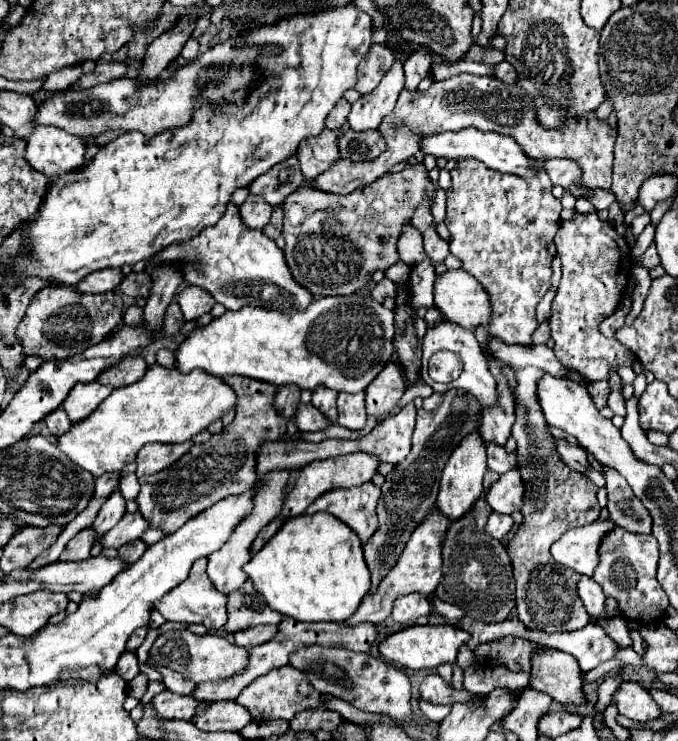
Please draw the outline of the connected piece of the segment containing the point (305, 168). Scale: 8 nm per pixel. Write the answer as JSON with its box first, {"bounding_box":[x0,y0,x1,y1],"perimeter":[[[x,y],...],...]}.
{"bounding_box":[296,129,340,181],"perimeter":[[[324,129],[320,135],[304,139],[300,143],[296,157],[300,161],[300,169],[302,169],[302,175],[306,177],[306,181],[318,177],[320,173],[328,171],[332,167],[332,163],[340,157],[336,133],[330,129]]]}

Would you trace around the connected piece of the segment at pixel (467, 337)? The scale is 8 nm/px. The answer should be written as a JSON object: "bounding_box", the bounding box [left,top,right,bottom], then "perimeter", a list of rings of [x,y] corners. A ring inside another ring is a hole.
{"bounding_box":[422,321,496,407],"perimeter":[[[440,321],[440,323],[436,323],[436,325],[432,325],[432,327],[426,329],[426,335],[424,335],[424,339],[422,339],[422,351],[424,351],[424,355],[422,355],[422,357],[424,357],[422,379],[424,379],[424,383],[428,383],[434,391],[444,393],[444,391],[448,391],[448,389],[464,389],[464,391],[472,393],[472,395],[480,401],[482,407],[488,407],[488,405],[494,405],[494,403],[496,403],[496,381],[492,381],[492,373],[488,373],[486,357],[484,357],[484,353],[482,353],[482,349],[480,349],[478,341],[476,341],[476,337],[474,337],[474,333],[472,333],[470,329],[464,329],[464,327],[460,327],[460,325],[452,323],[452,321]],[[438,349],[448,349],[448,351],[452,351],[452,353],[456,353],[456,355],[462,357],[462,363],[464,363],[462,375],[460,375],[456,381],[452,381],[450,385],[436,383],[436,381],[432,381],[432,379],[428,379],[428,377],[424,375],[430,355],[436,353]]]}

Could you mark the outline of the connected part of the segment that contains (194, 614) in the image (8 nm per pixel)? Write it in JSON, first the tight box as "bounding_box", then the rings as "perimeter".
{"bounding_box":[152,559,226,629],"perimeter":[[[196,559],[192,565],[192,571],[184,583],[180,583],[176,589],[168,591],[160,601],[152,605],[152,609],[160,611],[166,621],[178,621],[178,623],[202,623],[206,629],[220,629],[226,623],[226,595],[220,593],[210,577],[206,575],[206,561],[208,559]]]}

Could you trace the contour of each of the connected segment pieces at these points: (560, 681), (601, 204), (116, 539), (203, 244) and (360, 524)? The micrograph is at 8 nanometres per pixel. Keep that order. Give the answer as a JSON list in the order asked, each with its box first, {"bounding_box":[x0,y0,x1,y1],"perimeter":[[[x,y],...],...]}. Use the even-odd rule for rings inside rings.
[{"bounding_box":[530,649,586,705],"perimeter":[[[536,649],[530,663],[532,689],[548,693],[554,701],[562,705],[586,705],[586,697],[582,693],[582,673],[576,665],[576,659],[556,649]]]},{"bounding_box":[590,189,616,211],"perimeter":[[[598,189],[596,193],[592,193],[592,197],[590,197],[590,203],[596,207],[596,211],[600,211],[600,209],[608,209],[614,201],[616,201],[616,197],[612,197],[612,191],[604,193],[602,189]]]},{"bounding_box":[102,511,150,549],"perimeter":[[[136,511],[136,513],[132,513],[132,515],[126,513],[126,515],[118,521],[118,525],[108,531],[108,537],[104,537],[102,545],[104,545],[104,547],[120,549],[122,545],[126,545],[126,543],[130,543],[130,541],[140,539],[148,527],[150,527],[150,525],[148,525],[148,521],[140,515],[140,511]]]},{"bounding_box":[146,201,314,311],"perimeter":[[[232,201],[224,211],[224,217],[220,217],[214,227],[204,229],[204,233],[190,241],[172,243],[146,261],[146,265],[162,263],[180,267],[184,283],[208,291],[216,303],[222,303],[230,311],[238,311],[246,305],[264,309],[306,309],[306,305],[314,299],[306,289],[300,289],[300,285],[292,281],[284,253],[276,247],[276,243],[260,229],[246,227]]]},{"bounding_box":[306,483,380,541],"perimeter":[[[364,483],[352,489],[336,489],[320,495],[306,513],[326,511],[346,523],[350,529],[356,531],[360,541],[368,541],[376,531],[376,501],[380,497],[380,489],[372,483]]]}]

